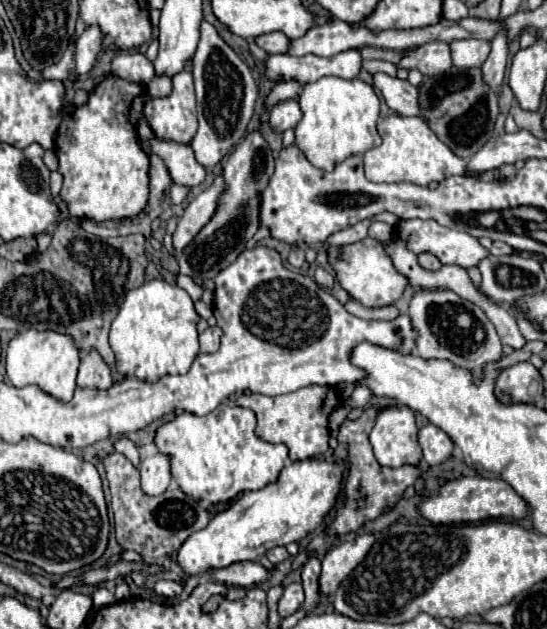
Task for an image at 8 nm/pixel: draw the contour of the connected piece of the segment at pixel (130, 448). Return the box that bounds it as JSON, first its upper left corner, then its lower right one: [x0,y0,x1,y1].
[113,437,139,467]

